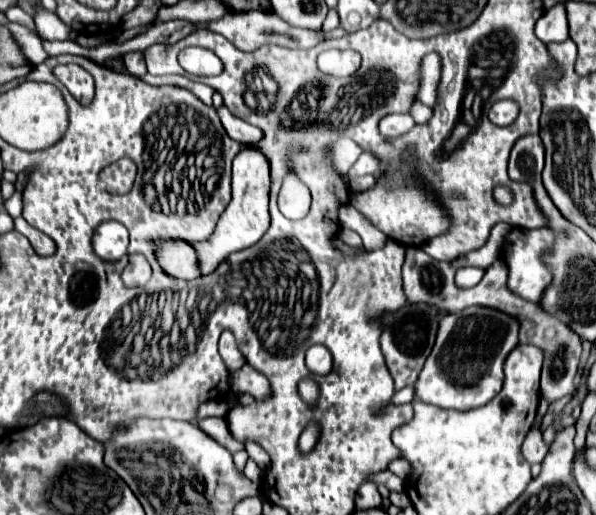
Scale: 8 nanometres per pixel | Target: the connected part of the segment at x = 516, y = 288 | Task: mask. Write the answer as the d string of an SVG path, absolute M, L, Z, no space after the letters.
M513 228L505 240L505 264L509 266L509 280L507 286L513 294L531 300L531 302L541 302L545 288L551 284L553 274L549 266L545 264L545 256L551 254L551 248L555 246L559 232L553 232L549 228L539 228L539 230L525 230L525 228Z

